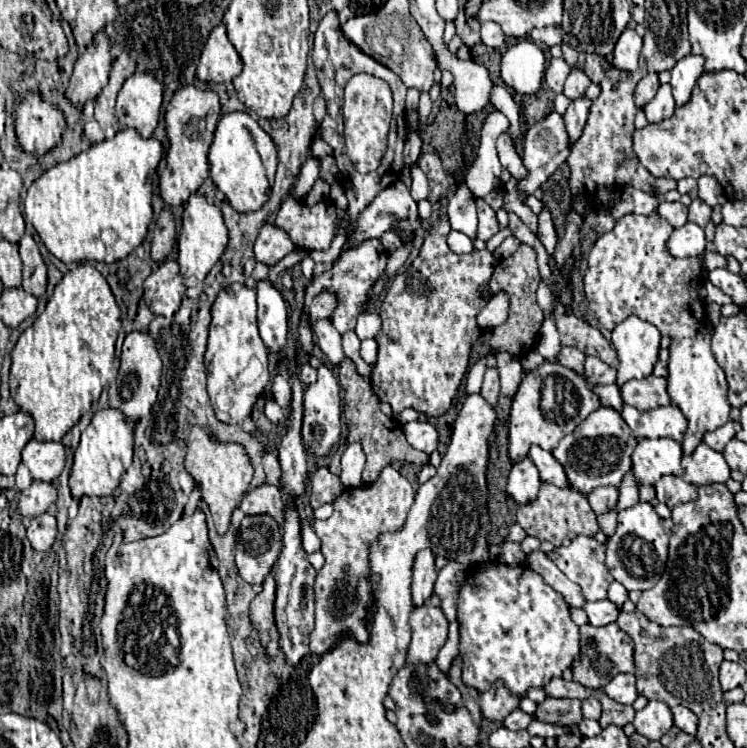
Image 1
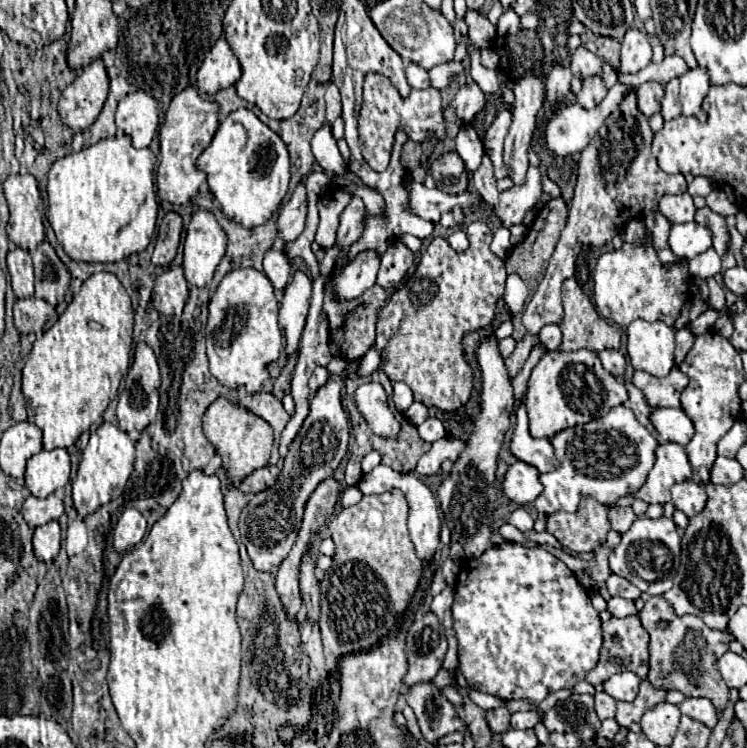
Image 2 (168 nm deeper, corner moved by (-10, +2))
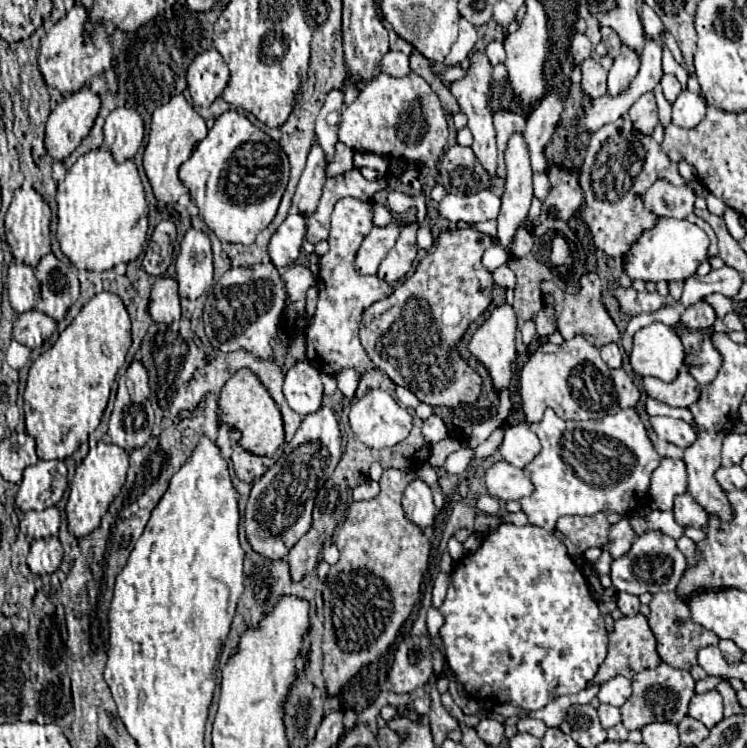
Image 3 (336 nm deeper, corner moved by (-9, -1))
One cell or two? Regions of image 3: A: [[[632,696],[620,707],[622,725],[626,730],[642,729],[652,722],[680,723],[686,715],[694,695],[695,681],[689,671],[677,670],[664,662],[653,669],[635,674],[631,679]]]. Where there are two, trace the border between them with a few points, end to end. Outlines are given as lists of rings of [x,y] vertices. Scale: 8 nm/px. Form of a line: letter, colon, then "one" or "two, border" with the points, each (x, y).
A: one

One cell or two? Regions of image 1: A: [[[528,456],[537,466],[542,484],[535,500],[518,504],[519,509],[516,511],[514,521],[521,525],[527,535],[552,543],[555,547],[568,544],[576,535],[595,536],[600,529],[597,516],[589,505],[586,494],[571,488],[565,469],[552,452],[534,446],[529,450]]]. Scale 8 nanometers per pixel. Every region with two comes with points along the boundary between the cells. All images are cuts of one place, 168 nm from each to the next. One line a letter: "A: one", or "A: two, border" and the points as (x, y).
A: two, border (542, 482), (550, 482), (555, 486), (570, 488)

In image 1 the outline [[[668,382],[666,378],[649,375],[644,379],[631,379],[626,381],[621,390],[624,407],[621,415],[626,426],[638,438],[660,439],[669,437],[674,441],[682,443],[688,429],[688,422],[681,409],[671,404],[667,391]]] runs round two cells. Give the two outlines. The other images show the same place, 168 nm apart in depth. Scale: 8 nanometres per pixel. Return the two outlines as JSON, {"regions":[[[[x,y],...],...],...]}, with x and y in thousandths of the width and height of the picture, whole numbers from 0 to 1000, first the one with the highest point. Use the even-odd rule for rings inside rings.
{"regions":[[[[871,500],[862,507],[838,509],[830,521],[835,540],[854,549],[866,549],[898,540],[893,516],[892,505]]],[[[835,540],[830,549],[842,575],[854,586],[884,587],[896,584],[913,592],[921,574],[921,564],[906,541],[896,540],[854,549]]]]}

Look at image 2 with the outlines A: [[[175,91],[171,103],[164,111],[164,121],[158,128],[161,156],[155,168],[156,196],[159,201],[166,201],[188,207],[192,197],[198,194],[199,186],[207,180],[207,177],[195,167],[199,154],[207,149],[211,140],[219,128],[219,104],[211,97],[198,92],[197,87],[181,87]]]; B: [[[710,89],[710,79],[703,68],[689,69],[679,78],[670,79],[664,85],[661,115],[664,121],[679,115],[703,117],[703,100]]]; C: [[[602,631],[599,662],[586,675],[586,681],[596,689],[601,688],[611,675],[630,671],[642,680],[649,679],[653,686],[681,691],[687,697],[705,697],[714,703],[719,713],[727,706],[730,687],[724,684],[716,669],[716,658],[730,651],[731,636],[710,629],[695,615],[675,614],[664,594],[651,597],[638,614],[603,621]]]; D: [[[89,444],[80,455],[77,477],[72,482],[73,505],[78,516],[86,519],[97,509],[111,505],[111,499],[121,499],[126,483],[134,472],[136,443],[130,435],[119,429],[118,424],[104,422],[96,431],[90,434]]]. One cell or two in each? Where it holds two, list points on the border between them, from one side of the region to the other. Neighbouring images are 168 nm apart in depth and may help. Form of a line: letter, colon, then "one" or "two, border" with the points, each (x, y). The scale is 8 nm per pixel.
A: one
B: two, border (679, 78), (678, 100), (682, 113)
C: two, border (638, 614), (638, 619), (649, 636), (647, 648), (649, 667), (646, 677)
D: one

